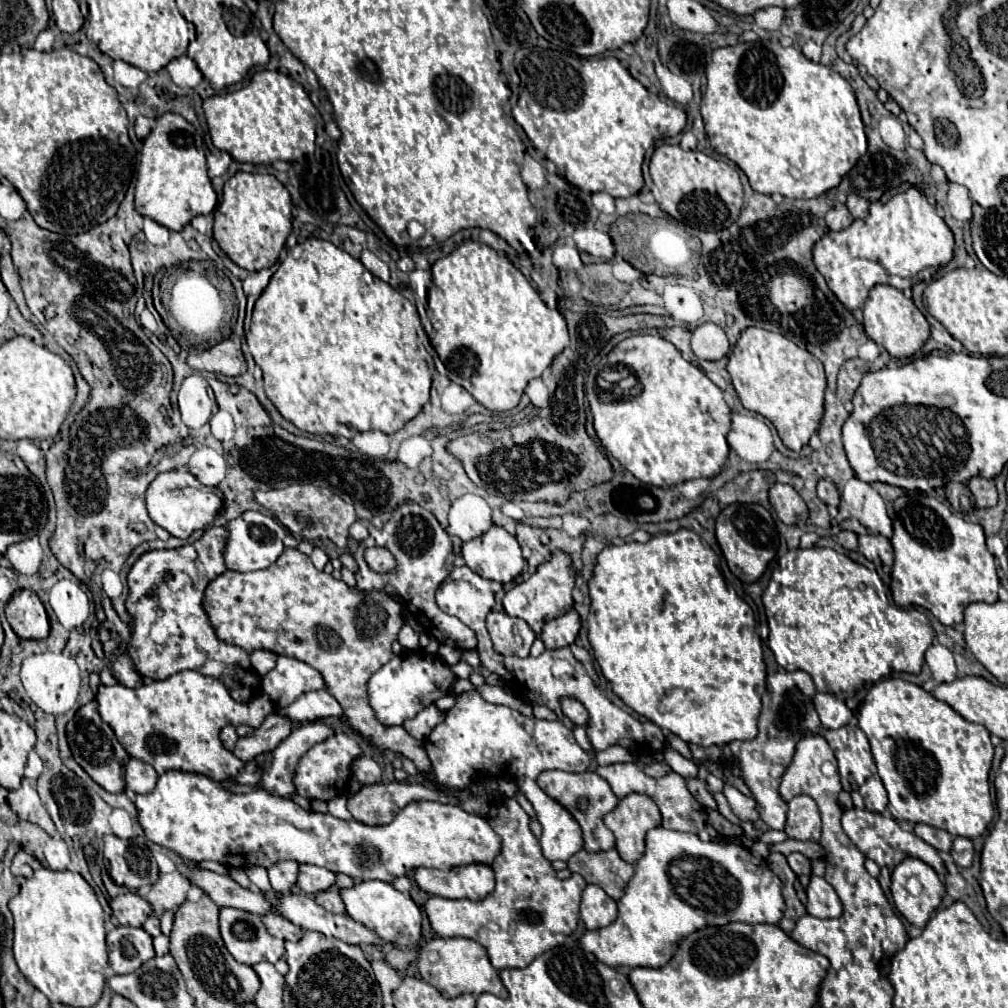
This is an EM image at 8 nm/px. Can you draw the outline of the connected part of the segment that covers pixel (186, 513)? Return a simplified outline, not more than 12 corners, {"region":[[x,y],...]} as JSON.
{"region":[[190,471],[160,473],[146,491],[150,519],[188,539],[222,509],[216,487]]}

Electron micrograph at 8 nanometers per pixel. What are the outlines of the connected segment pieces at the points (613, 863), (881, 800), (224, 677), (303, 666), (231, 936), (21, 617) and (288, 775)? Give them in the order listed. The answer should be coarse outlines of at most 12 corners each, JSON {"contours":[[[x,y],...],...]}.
{"contours":[[[616,849],[568,859],[568,869],[600,885],[612,899],[624,895],[634,867]],[[878,775],[860,787],[868,811],[884,813],[888,797]],[[226,527],[144,553],[128,573],[128,653],[150,679],[192,669],[240,701],[248,653],[202,607]],[[278,657],[262,689],[280,707],[324,687],[320,671]],[[220,909],[222,939],[238,963],[276,963],[284,941],[260,915]],[[16,591],[6,619],[20,639],[50,633],[46,609],[34,591]],[[322,721],[294,729],[276,749],[272,767],[260,783],[232,785],[234,793],[266,789],[294,793],[298,759],[316,743],[334,735]]]}

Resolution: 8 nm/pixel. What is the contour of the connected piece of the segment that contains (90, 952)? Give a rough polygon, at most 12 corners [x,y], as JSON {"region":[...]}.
{"region":[[36,865],[10,899],[14,959],[52,1003],[92,1007],[104,911]]}

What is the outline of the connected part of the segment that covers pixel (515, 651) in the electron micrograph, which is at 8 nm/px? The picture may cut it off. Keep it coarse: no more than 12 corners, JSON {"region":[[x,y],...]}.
{"region":[[490,613],[488,633],[500,655],[528,657],[536,639],[526,621]]}

